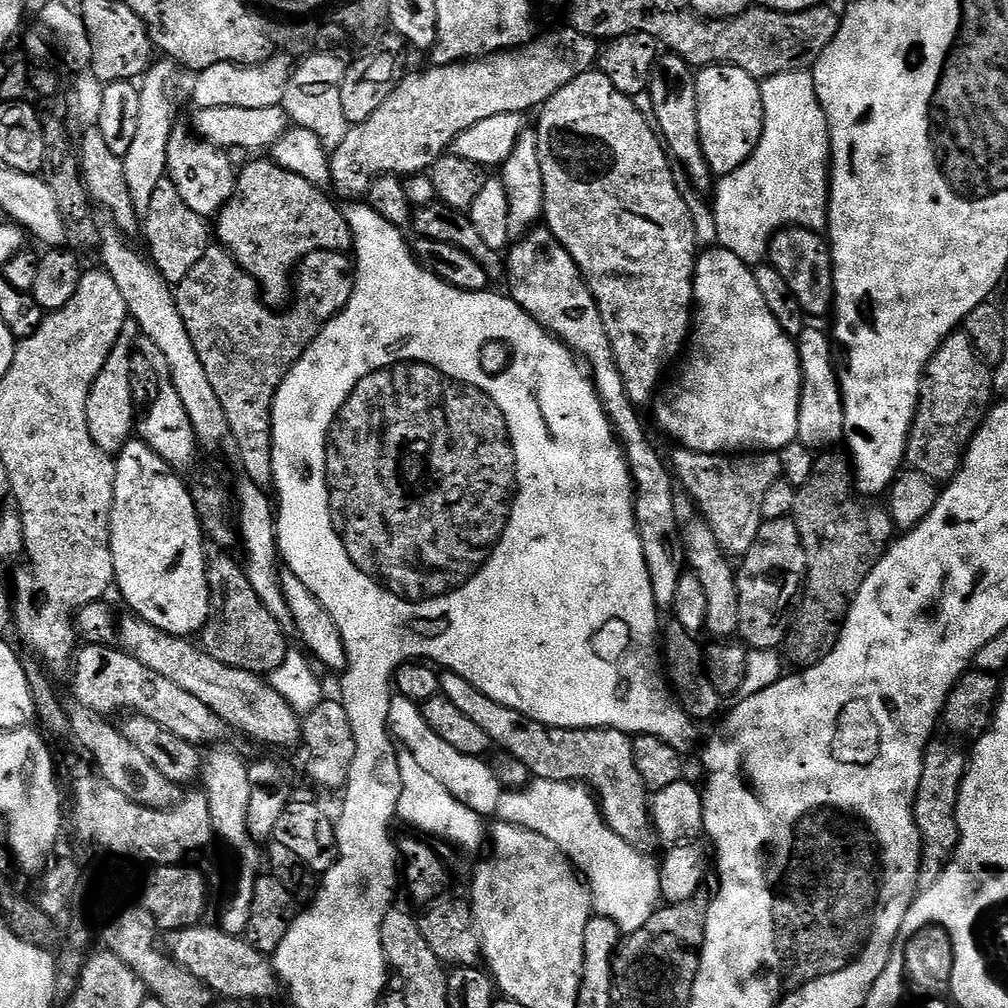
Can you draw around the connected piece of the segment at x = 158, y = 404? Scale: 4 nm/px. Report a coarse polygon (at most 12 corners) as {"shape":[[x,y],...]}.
{"shape":[[134,345],[156,377],[156,394],[137,437],[177,470],[200,448],[162,350]]}

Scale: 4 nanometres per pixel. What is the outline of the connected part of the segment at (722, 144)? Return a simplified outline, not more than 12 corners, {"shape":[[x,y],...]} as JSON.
{"shape":[[729,64],[695,73],[713,177],[734,174],[764,129],[761,81]]}

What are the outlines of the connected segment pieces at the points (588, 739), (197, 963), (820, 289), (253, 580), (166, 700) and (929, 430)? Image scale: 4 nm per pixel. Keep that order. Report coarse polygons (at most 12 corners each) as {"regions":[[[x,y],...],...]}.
{"regions":[[[440,672],[440,690],[538,780],[582,784],[628,844],[653,839],[633,737],[549,728]],[[205,922],[163,937],[217,997],[264,1000],[276,968],[244,936]],[[809,228],[777,232],[767,259],[805,317],[833,311],[829,241]],[[234,488],[238,544],[254,594],[285,634],[294,629],[280,585],[282,557],[269,493]],[[119,647],[74,657],[75,703],[153,719],[195,746],[227,741],[210,706]],[[967,332],[924,370],[907,463],[955,478],[994,404]]]}

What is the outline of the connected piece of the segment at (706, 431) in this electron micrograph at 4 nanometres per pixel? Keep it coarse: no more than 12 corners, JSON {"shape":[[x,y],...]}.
{"shape":[[697,255],[657,426],[708,456],[797,443],[803,370],[755,271]]}

